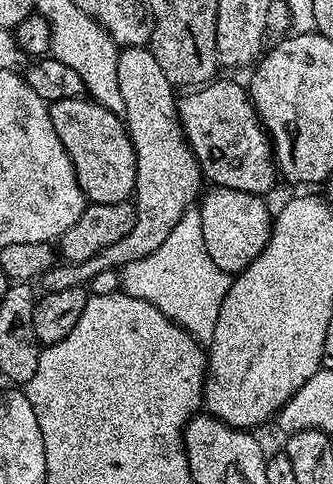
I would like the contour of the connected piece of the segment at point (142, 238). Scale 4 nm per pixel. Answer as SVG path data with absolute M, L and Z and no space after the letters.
M148 46L126 47L118 54L117 60L119 61L119 89L123 92L123 105L125 106L123 122L127 128L127 137L133 142L135 166L133 168L132 198L135 200L137 220L131 233L127 233L127 237L123 237L123 241L115 241L115 245L107 245L107 249L100 251L94 259L88 259L76 265L62 262L53 267L51 287L54 291L71 289L75 285L89 285L93 275L100 273L101 267L116 272L118 269L125 268L127 264L150 255L169 236L171 229L175 229L181 216L192 204L189 202L193 199L193 191L199 190L201 183L203 184L201 167L197 163L195 153L189 148L189 140L185 138L185 130L181 128L181 116L177 113L178 100L175 95L173 99L175 88L171 81L167 81L167 73L163 73L163 69L159 69L159 61L155 61Z

